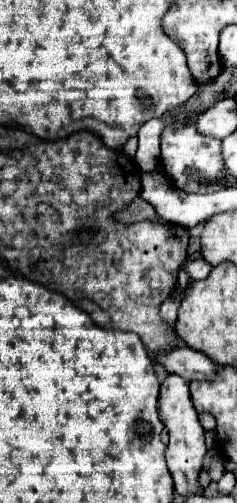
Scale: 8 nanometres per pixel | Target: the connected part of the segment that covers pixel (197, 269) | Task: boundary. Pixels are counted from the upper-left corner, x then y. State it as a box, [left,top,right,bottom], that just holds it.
[186,260,212,280]

